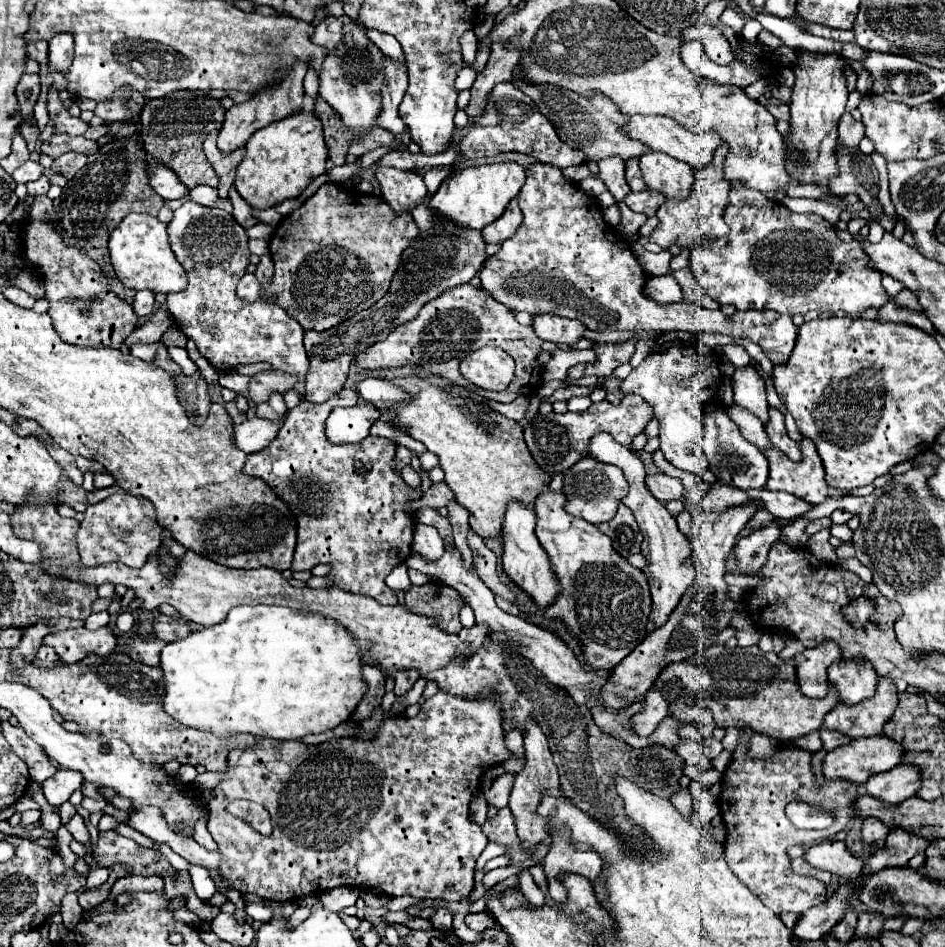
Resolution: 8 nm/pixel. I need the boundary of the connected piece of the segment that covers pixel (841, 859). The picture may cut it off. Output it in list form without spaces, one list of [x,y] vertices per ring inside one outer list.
[[[823,841],[819,845],[813,845],[803,859],[823,871],[841,875],[845,879],[859,879],[859,873],[863,869],[863,861],[859,857],[853,857],[843,841]]]

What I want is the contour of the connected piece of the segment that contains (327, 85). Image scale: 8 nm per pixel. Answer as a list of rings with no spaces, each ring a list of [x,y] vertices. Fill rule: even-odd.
[[[347,15],[327,17],[313,33],[313,43],[319,43],[331,51],[323,61],[323,71],[319,75],[319,95],[341,115],[343,123],[353,129],[353,133],[365,131],[365,127],[375,125],[381,113],[379,89],[383,85],[383,55],[369,43],[365,29],[351,23]]]

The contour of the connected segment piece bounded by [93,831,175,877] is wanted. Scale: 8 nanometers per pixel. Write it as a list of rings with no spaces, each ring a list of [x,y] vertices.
[[[99,831],[99,843],[93,853],[93,859],[103,867],[109,867],[113,863],[125,863],[131,867],[133,875],[143,877],[149,875],[165,877],[175,873],[175,869],[163,855],[145,849],[137,845],[133,839],[127,839],[115,831]]]

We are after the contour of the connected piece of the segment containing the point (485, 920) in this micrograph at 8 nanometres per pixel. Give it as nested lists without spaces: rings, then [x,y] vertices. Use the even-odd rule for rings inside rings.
[[[485,909],[485,911],[479,911],[479,913],[469,913],[465,917],[465,923],[469,929],[473,931],[485,931],[485,929],[501,929],[499,923],[495,923],[493,915]]]

